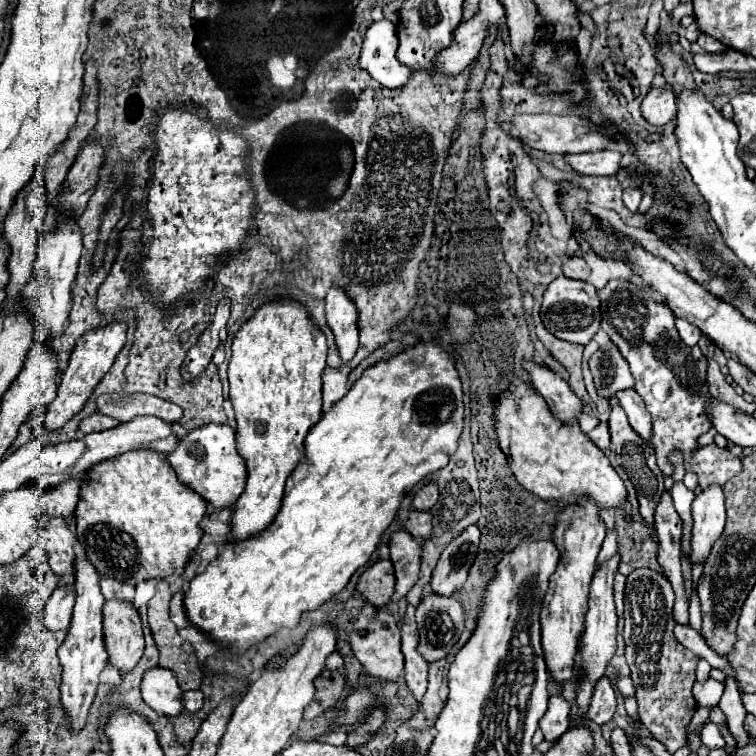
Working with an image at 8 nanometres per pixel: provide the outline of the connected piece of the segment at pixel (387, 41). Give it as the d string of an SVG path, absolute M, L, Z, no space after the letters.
M390 20L374 22L362 44L360 66L384 88L402 88L412 72L396 60L396 26Z

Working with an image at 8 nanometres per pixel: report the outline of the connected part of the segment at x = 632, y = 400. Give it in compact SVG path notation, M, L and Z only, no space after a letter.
M620 390L620 394L614 394L616 402L624 408L630 426L648 442L652 436L652 420L644 406L644 400L638 396L636 390Z

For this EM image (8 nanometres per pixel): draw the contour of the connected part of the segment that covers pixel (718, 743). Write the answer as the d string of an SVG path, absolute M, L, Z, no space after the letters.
M712 722L704 724L700 736L702 736L702 744L708 748L722 748L724 746L724 738L720 736L720 728Z

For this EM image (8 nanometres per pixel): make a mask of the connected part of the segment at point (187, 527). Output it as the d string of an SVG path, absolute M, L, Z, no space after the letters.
M130 450L96 464L86 476L74 512L76 536L100 576L122 578L122 582L136 586L142 580L162 580L186 568L204 536L200 522L206 516L206 502L188 486L180 486L174 470L168 468L164 454L152 450Z

